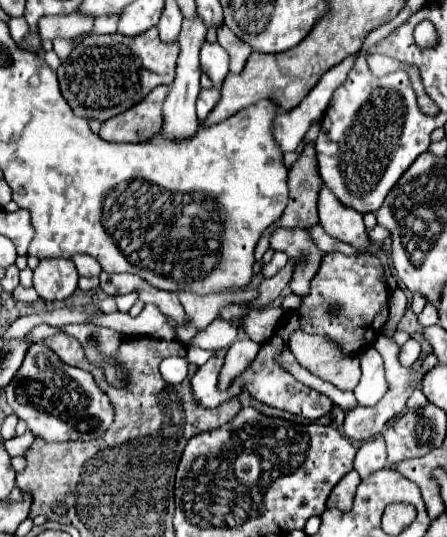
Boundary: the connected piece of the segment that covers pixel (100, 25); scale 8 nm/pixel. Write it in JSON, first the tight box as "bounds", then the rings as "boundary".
{"bounds":[90,16,119,35],"boundary":[[[102,16],[96,18],[90,35],[114,34],[117,31],[119,16]]]}

